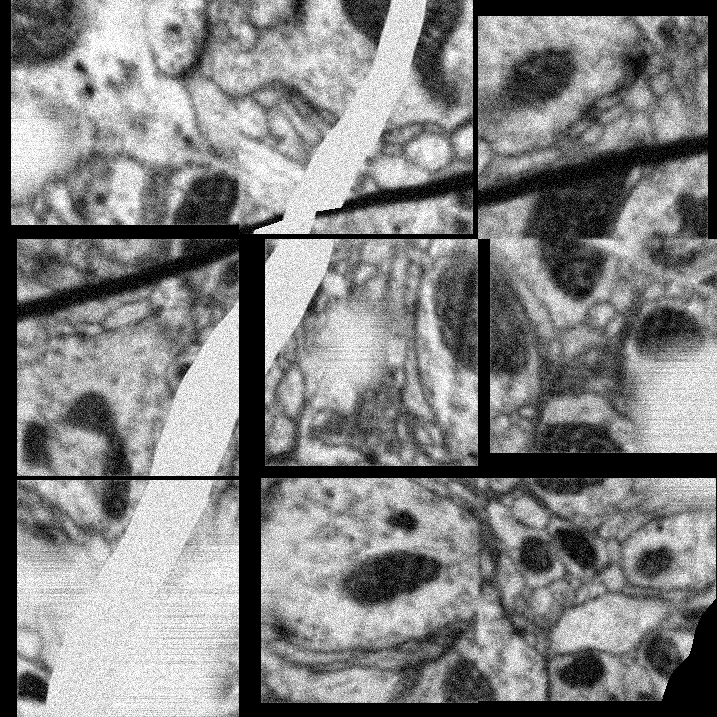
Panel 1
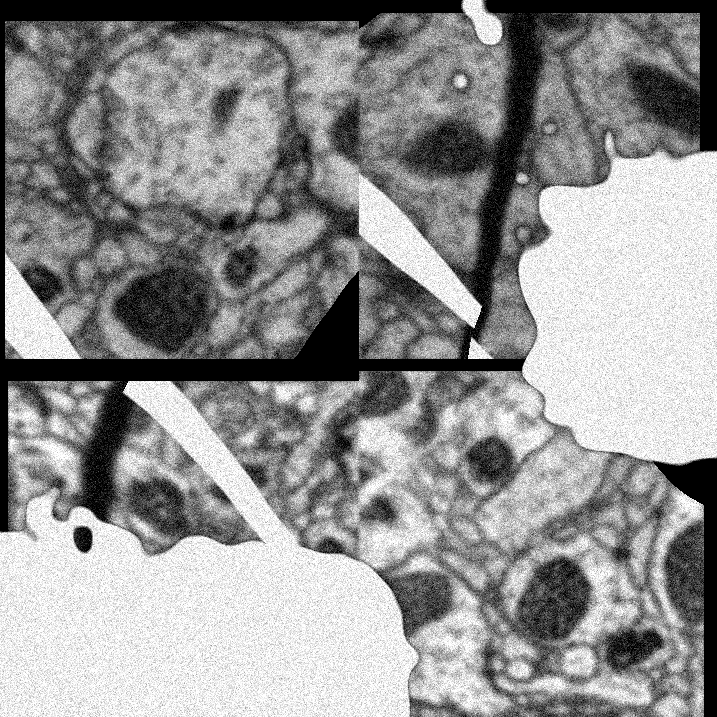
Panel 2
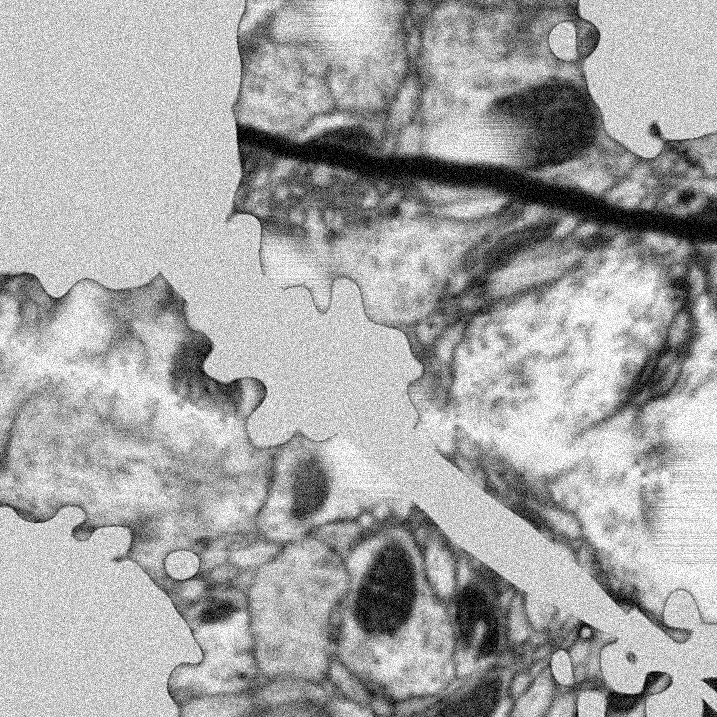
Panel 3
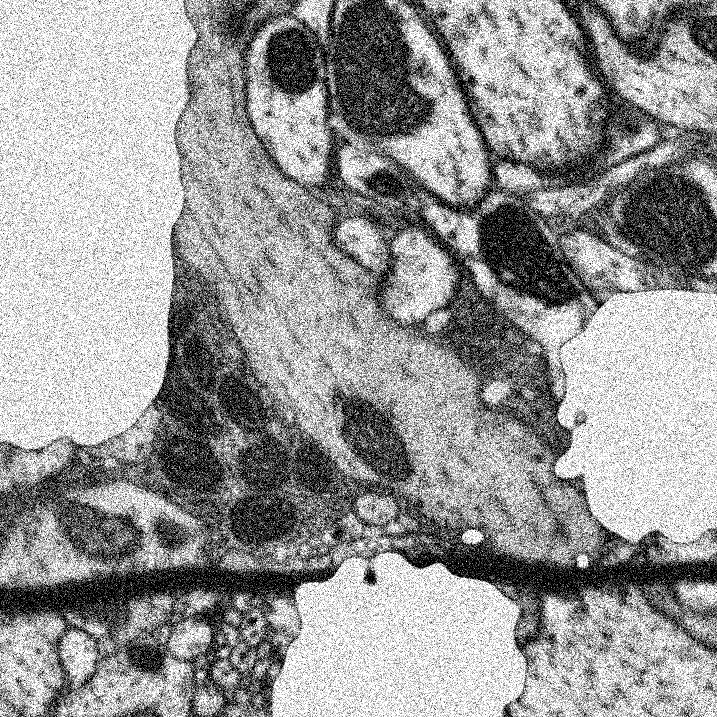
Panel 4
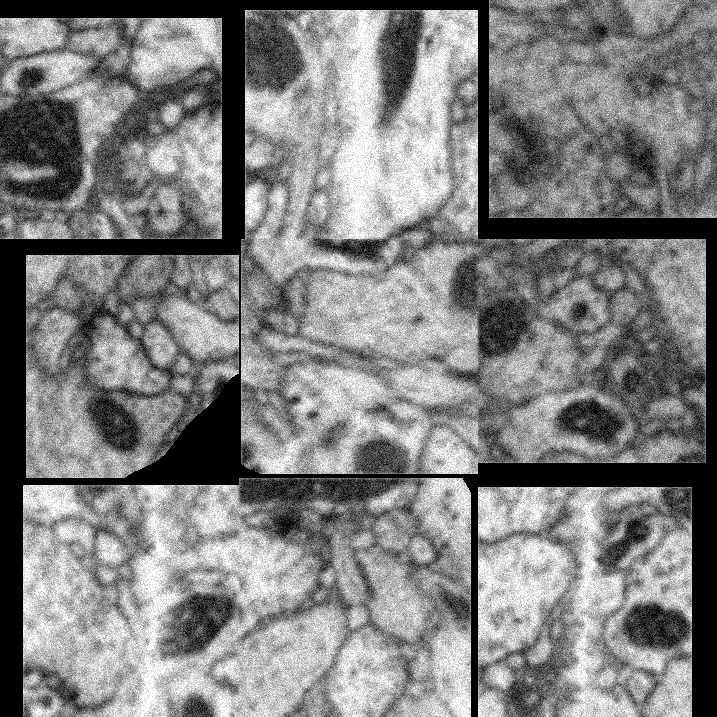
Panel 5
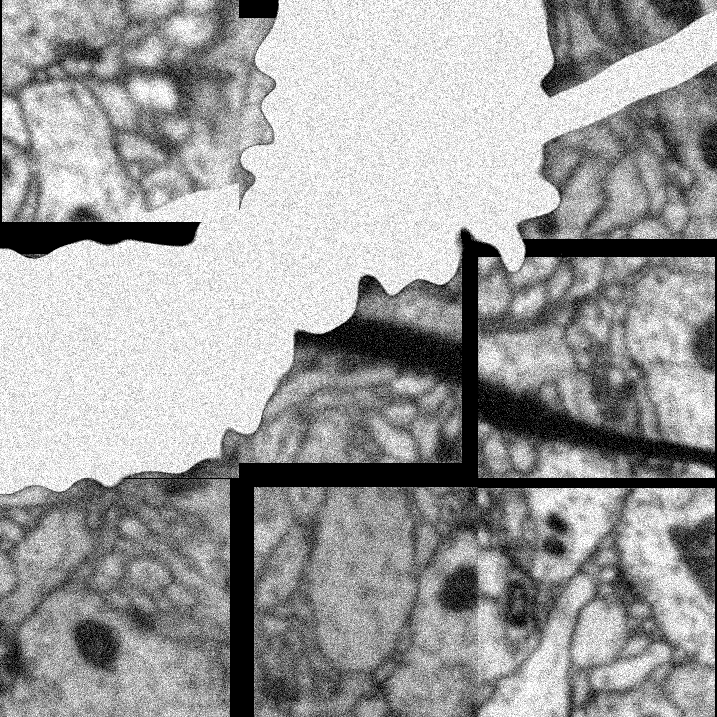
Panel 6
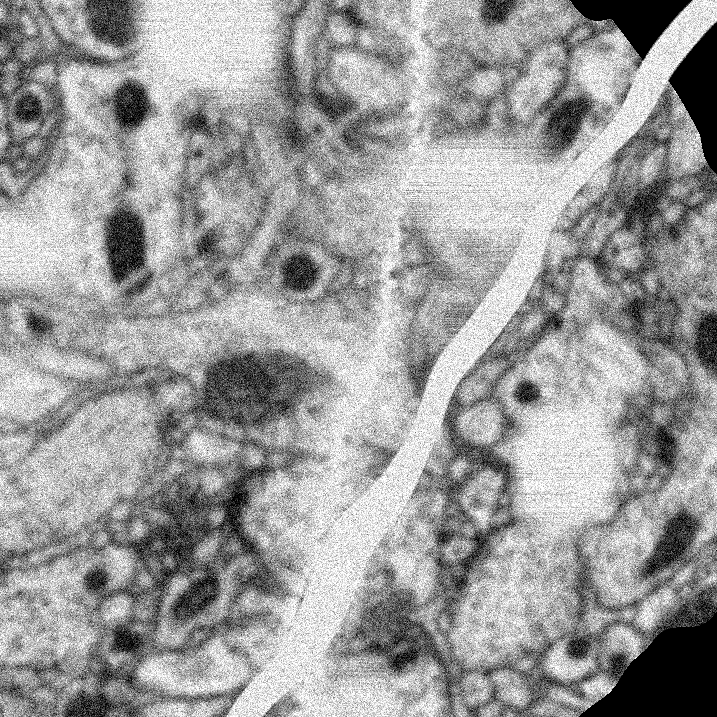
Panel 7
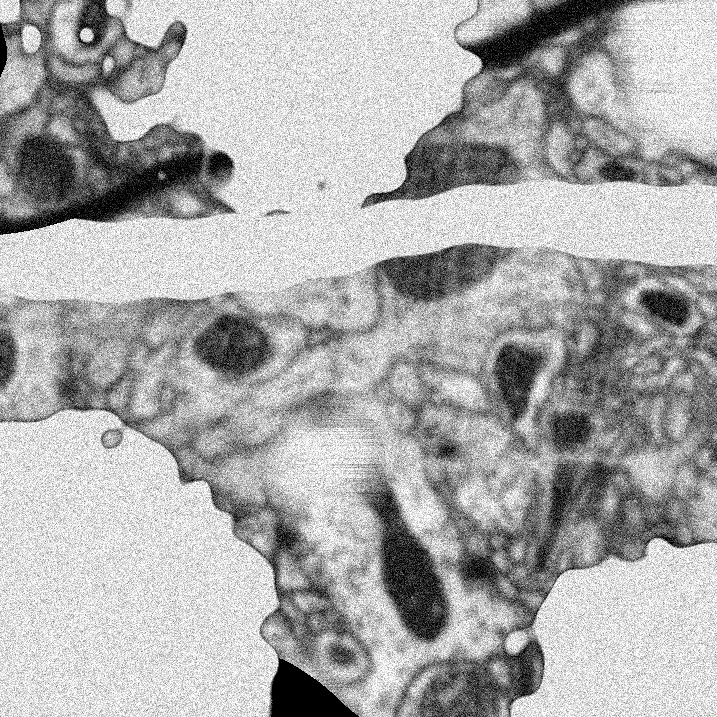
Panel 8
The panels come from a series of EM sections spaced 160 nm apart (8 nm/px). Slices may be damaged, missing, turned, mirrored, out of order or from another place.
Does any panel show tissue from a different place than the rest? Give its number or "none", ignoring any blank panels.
4

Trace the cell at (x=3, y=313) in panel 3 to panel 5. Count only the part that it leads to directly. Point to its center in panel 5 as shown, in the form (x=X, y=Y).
(x=53, y=333)

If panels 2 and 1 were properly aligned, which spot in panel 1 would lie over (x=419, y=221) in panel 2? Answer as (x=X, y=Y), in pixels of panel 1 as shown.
(x=312, y=20)

